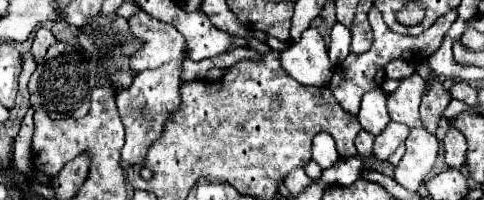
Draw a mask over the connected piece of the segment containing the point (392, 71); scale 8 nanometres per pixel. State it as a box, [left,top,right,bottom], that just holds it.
[385,59,415,79]

